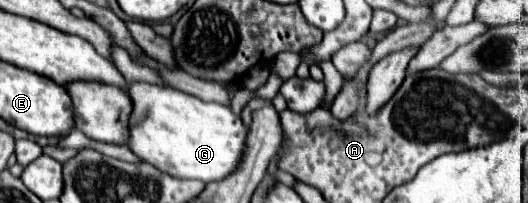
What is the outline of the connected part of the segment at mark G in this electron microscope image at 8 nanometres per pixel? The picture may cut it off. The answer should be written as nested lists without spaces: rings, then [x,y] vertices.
[[[134,82],[132,92],[132,128],[128,148],[160,172],[180,180],[200,180],[204,184],[224,180],[238,170],[246,152],[248,126],[230,106],[204,102],[196,96],[176,92],[158,84]]]

